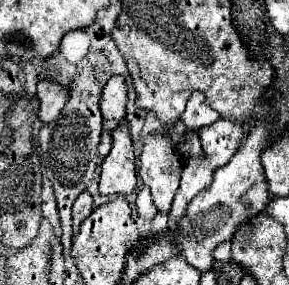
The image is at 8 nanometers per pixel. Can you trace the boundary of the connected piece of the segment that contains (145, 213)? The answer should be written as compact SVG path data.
M143 187L143 189L139 191L139 195L137 195L137 211L139 211L139 215L141 215L147 223L151 223L153 217L159 213L159 209L157 209L157 207L153 205L153 201L151 201L151 193L149 193L147 187Z

